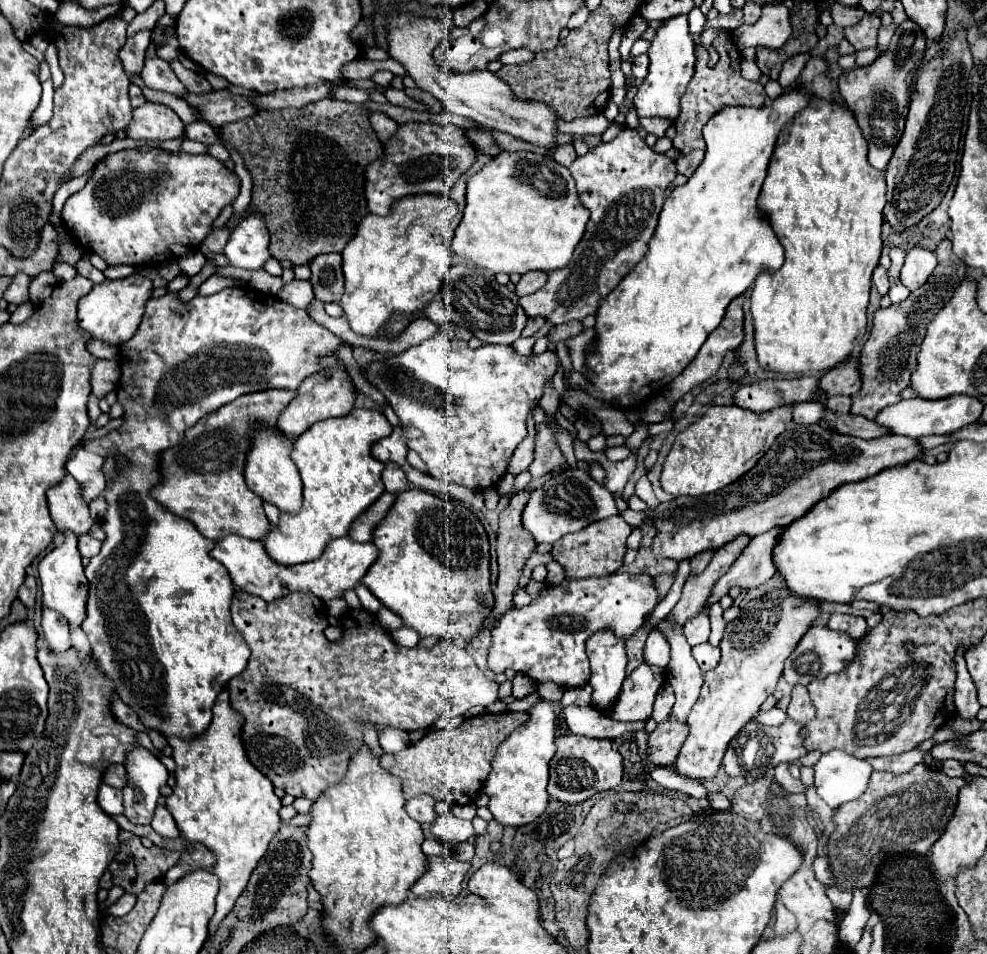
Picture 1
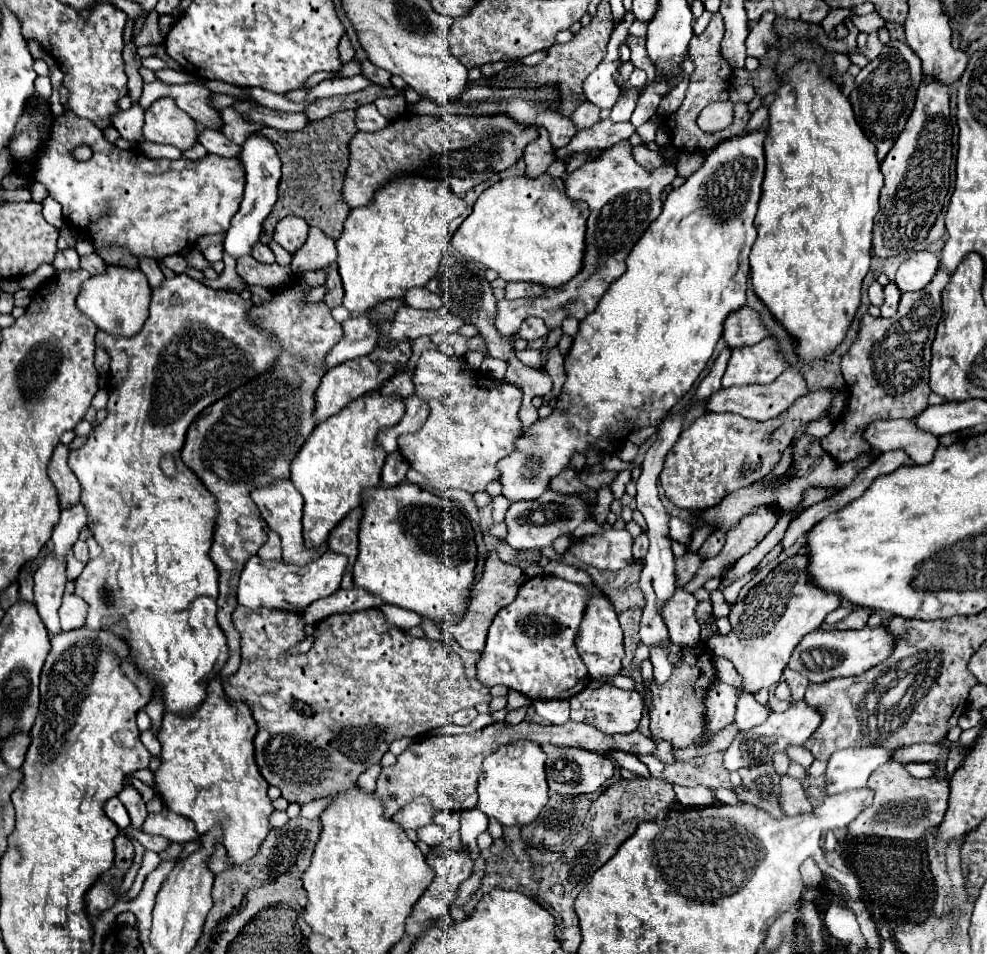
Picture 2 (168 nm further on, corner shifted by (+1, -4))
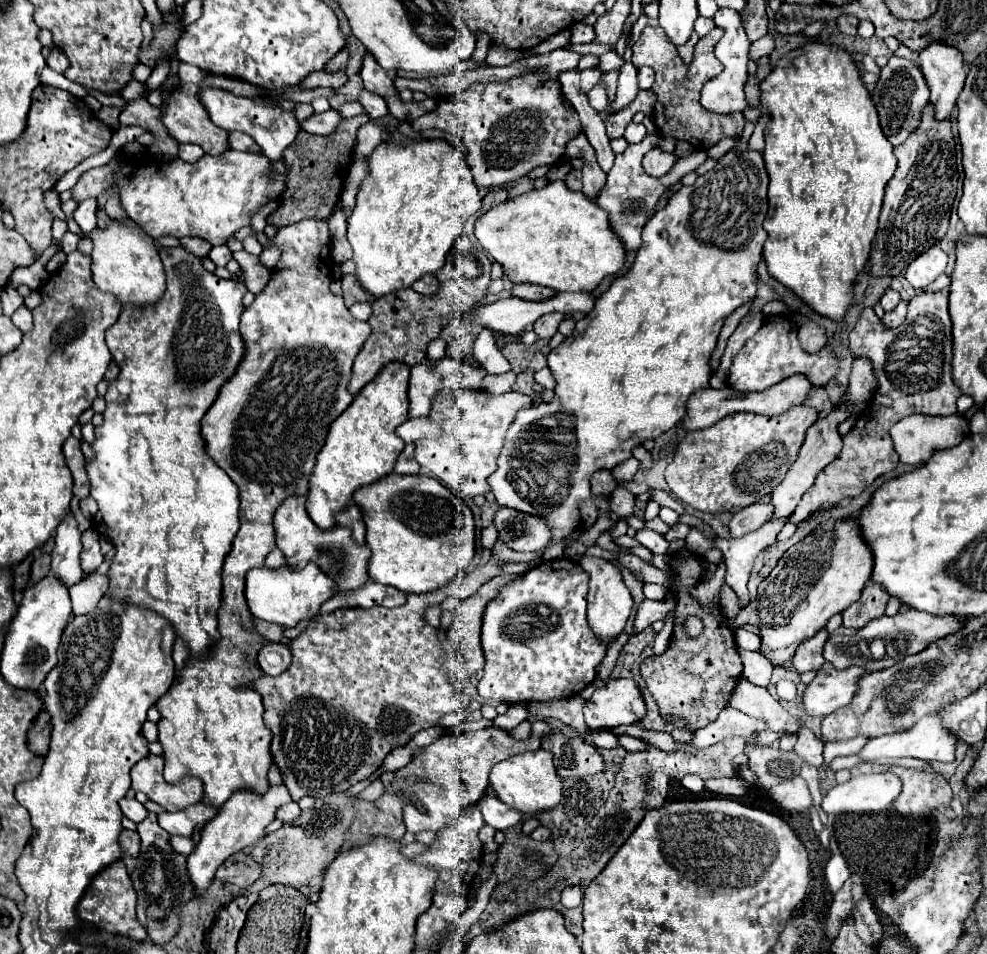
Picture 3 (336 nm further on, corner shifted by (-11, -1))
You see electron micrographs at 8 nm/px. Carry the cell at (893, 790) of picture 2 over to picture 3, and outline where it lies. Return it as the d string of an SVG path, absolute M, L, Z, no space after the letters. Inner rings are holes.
M891 767L889 771L903 781L903 791L893 803L901 815L923 815L951 803L951 787L941 775L905 767Z

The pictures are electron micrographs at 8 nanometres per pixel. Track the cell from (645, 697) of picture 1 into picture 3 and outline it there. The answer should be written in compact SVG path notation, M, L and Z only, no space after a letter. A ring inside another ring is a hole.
M609 679L585 701L583 713L591 729L613 729L643 719L645 703L633 679Z

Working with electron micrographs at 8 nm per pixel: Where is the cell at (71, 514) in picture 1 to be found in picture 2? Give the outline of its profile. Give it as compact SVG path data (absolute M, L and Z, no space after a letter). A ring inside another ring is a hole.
M59 444L49 462L49 478L51 478L53 486L57 488L61 510L75 506L79 502L79 492L81 492L79 480L75 478L75 474L71 474L71 468L67 466L69 452L71 452L69 446Z

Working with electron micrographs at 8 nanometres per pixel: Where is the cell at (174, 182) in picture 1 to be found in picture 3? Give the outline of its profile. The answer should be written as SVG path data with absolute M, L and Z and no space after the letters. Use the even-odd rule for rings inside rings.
M225 151L221 157L213 157L213 155L205 155L201 161L197 163L185 163L181 159L163 163L163 161L147 161L147 163L127 163L123 165L119 161L119 157L115 155L111 159L111 163L97 167L97 169L89 169L85 171L77 185L73 187L73 199L77 203L81 203L87 197L99 197L105 189L109 187L117 187L119 195L121 195L121 205L127 211L127 215L131 219L135 219L137 225L141 225L141 229L151 235L153 239L161 237L161 235L173 235L173 237L201 237L205 241L209 241L211 245L223 245L235 231L239 231L241 227L249 225L247 219L247 211L255 211L255 207L259 207L259 203L263 203L263 199L267 199L267 195L275 195L275 199L283 193L285 187L285 161L279 163L279 167L271 167L271 161L261 155L261 153L241 153L241 151ZM271 171L279 171L275 181L269 181L267 175L271 175Z

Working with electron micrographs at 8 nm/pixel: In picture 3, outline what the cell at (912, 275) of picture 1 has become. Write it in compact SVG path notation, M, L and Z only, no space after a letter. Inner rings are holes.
M935 245L927 249L923 255L919 255L915 261L911 261L911 265L905 271L905 279L919 291L931 281L935 281L937 275L945 271L945 267L947 267L947 255Z

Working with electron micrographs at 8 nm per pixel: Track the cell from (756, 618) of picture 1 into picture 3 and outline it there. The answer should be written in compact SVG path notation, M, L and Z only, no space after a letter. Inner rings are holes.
M823 519L803 541L795 543L785 555L779 559L777 567L759 583L759 595L755 601L749 603L747 609L739 611L735 617L735 625L755 625L761 629L761 653L779 667L785 661L791 661L795 649L805 639L811 639L821 627L825 627L827 619L835 613L841 613L851 603L855 603L871 579L873 571L873 551L863 539L863 531L857 527L857 519Z

